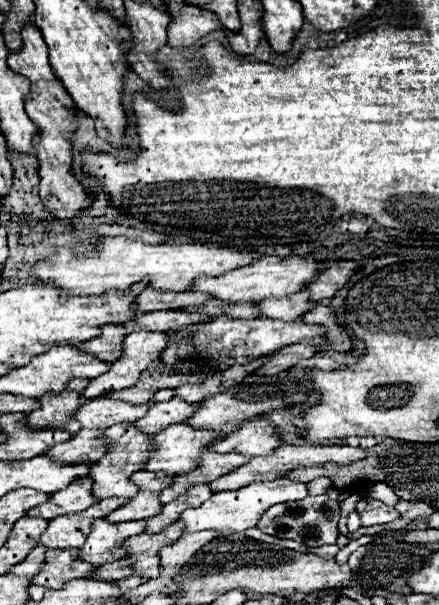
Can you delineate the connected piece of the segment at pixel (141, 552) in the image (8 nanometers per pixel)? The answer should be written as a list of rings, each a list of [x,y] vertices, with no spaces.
[[[175,522],[167,526],[159,534],[137,534],[125,542],[129,556],[133,564],[133,572],[139,576],[149,576],[157,578],[161,574],[161,564],[159,564],[159,552],[167,544],[175,544],[183,536],[183,524]]]

